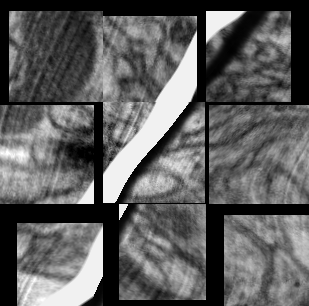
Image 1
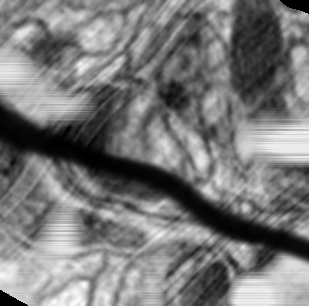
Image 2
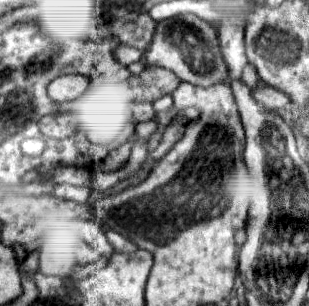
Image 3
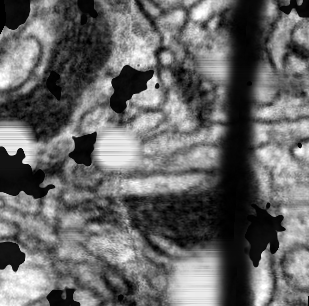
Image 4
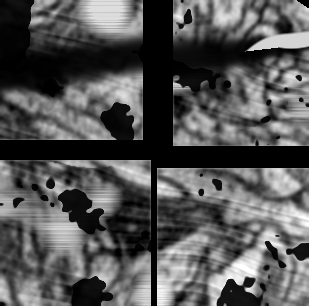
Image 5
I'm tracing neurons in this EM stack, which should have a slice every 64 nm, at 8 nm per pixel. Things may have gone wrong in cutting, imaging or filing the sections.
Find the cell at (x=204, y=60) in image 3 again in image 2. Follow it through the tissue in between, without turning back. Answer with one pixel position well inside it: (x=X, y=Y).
(x=40, y=205)

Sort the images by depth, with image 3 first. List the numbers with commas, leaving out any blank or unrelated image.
3, 2, 4, 5, 1

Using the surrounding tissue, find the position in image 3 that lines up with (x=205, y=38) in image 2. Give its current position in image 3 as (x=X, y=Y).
(x=32, y=161)

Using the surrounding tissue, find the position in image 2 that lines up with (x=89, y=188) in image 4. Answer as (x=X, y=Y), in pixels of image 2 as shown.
(x=159, y=67)

